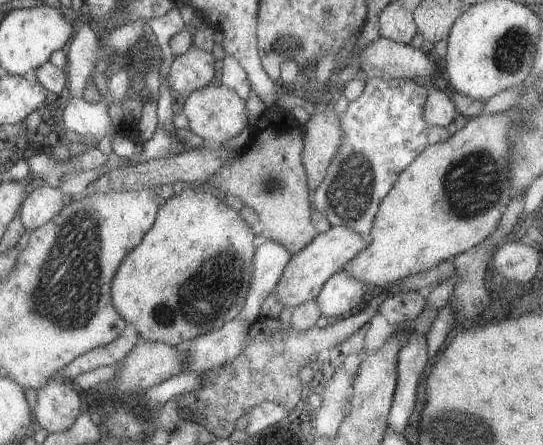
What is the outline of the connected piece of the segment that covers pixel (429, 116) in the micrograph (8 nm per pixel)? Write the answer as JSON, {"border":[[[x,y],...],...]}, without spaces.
{"border":[[[435,87],[428,90],[421,115],[427,125],[446,128],[457,114],[453,102],[449,100],[444,91]]]}

